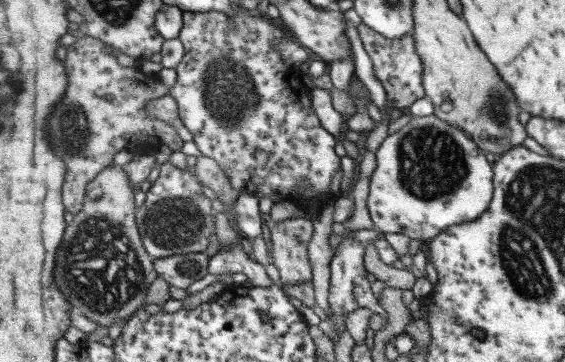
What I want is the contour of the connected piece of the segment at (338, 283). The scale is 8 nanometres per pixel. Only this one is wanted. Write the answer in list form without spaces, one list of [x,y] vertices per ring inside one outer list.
[[[347,231],[343,234],[343,239],[339,243],[339,247],[332,253],[331,260],[328,265],[328,304],[332,315],[330,315],[330,321],[334,325],[336,332],[345,330],[343,324],[343,315],[349,313],[359,307],[367,307],[375,313],[381,313],[386,319],[385,311],[380,307],[378,301],[373,297],[370,291],[370,283],[365,279],[365,266],[363,262],[363,244],[357,243],[353,238],[353,232]]]

